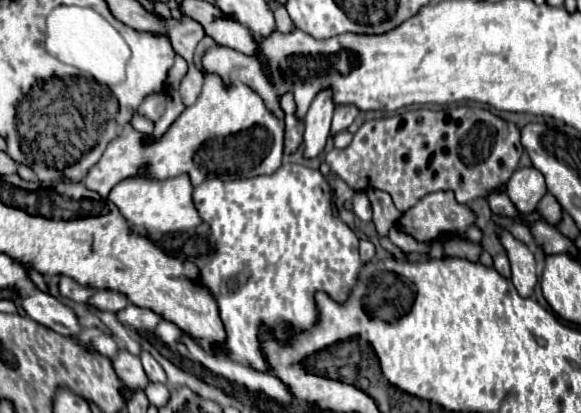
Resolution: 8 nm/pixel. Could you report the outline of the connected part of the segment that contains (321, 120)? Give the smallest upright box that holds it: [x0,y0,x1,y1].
[304,89,334,157]

